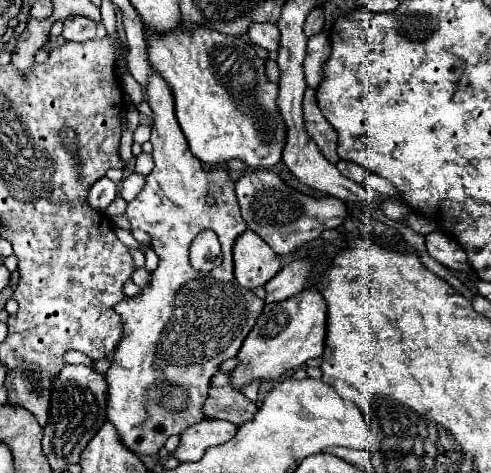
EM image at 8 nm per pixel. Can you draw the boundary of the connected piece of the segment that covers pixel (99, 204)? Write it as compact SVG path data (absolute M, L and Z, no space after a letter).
M103 176L101 180L97 180L91 190L89 190L89 204L99 210L105 212L105 208L113 202L113 198L117 196L117 184L111 182L107 176Z

